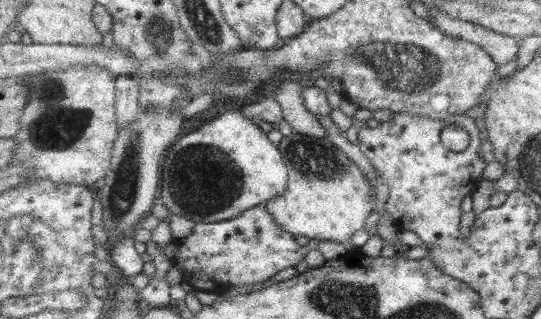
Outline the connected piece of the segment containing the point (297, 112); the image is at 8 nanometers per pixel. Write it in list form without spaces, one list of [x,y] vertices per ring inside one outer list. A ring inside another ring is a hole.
[[[285,80],[273,92],[275,93],[273,97],[282,105],[284,120],[291,125],[293,131],[316,139],[328,138],[327,128],[305,105],[304,90],[297,82]]]

